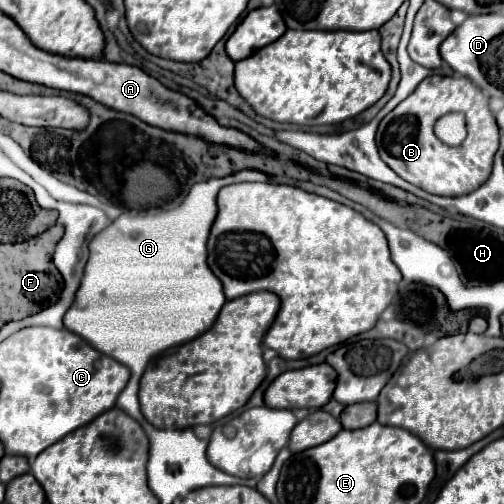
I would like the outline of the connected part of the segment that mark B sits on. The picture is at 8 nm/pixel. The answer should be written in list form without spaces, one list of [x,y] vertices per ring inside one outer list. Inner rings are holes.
[[[428,76],[420,82],[420,86],[406,98],[402,100],[390,114],[386,114],[378,126],[376,132],[376,146],[380,152],[380,158],[406,182],[430,192],[430,194],[438,194],[438,196],[462,196],[472,192],[474,188],[478,188],[480,184],[484,184],[484,180],[488,178],[488,174],[492,172],[492,160],[494,154],[498,150],[498,124],[488,108],[488,98],[482,94],[482,90],[478,86],[474,86],[468,78],[456,78],[456,76]],[[460,110],[466,114],[466,128],[468,128],[468,136],[466,140],[452,148],[446,146],[444,142],[440,142],[434,134],[434,122],[448,114]]]

